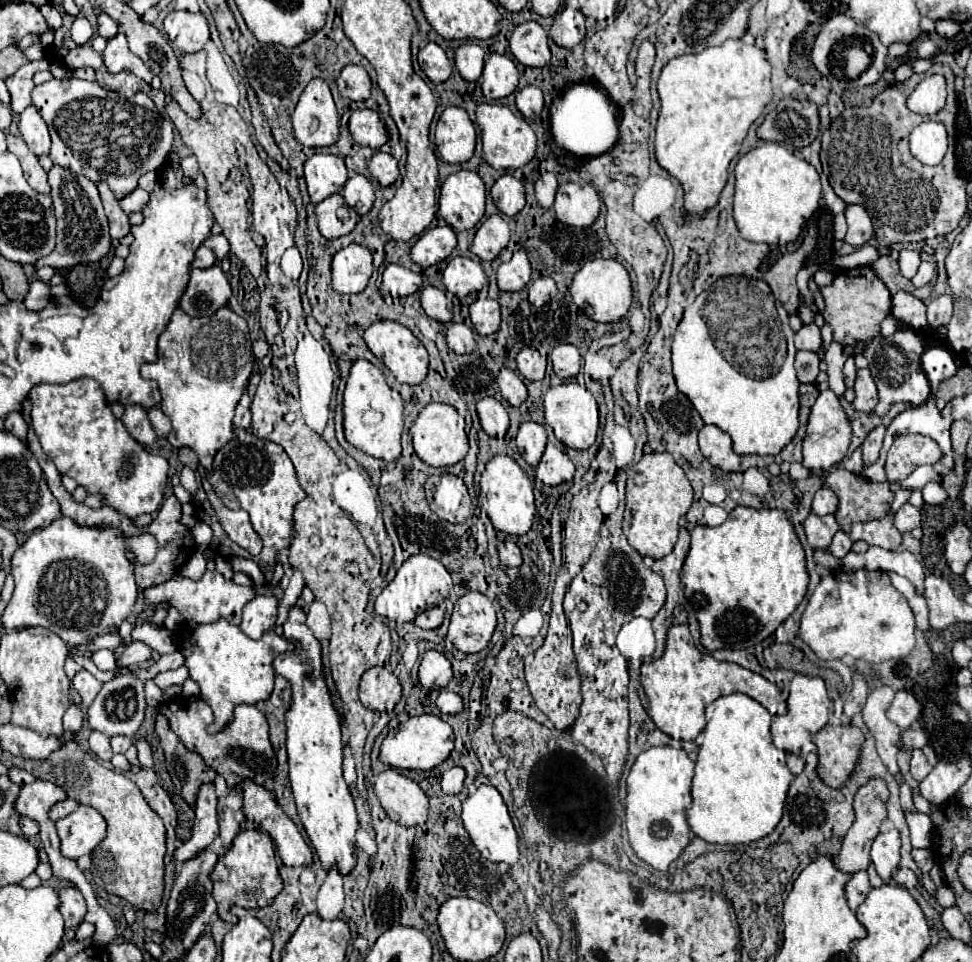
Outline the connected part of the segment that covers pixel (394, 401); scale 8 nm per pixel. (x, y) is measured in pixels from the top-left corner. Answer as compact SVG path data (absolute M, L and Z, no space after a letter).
M356 360L344 390L344 436L358 450L382 458L396 460L400 456L400 434L404 428L404 404L396 390L386 384L380 368L368 360Z

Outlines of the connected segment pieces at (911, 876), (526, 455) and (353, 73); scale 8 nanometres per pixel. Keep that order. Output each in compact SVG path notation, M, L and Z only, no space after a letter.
M898 868L892 878L894 878L894 882L896 882L898 886L902 886L902 888L914 888L914 886L918 884L916 874L914 874L912 870L908 870L908 868Z
M536 422L520 424L516 444L518 444L518 452L522 454L522 458L530 466L536 466L542 458L544 446L546 446L546 428Z
M354 64L344 66L344 70L340 72L336 84L338 84L338 90L344 98L350 98L354 102L370 98L372 82L370 82L368 72L362 66L354 66Z

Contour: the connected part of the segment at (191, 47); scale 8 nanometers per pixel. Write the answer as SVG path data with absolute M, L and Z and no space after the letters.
M172 10L164 18L164 32L174 48L188 54L200 52L204 44L210 40L208 22L202 12L192 14L192 12Z

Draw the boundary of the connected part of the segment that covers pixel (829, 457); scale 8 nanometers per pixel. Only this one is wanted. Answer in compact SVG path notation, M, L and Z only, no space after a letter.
M832 390L820 392L820 396L810 412L808 430L804 436L804 460L802 460L802 464L810 470L818 470L818 468L828 470L828 468L836 466L846 456L846 450L850 446L850 434L852 434L852 428L848 424L848 418L846 418L842 406L840 406L838 396Z

